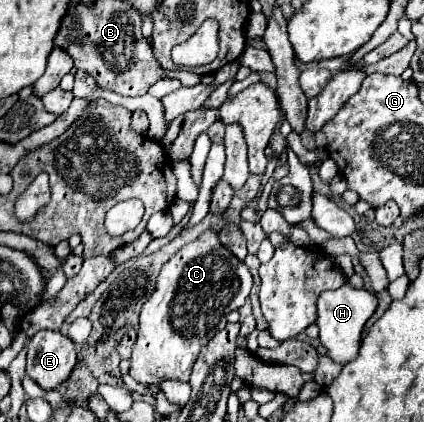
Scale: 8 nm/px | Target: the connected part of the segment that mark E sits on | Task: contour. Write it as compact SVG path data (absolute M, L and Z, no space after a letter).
M38 331L28 341L26 373L44 391L58 389L68 381L76 365L74 343L58 331Z

